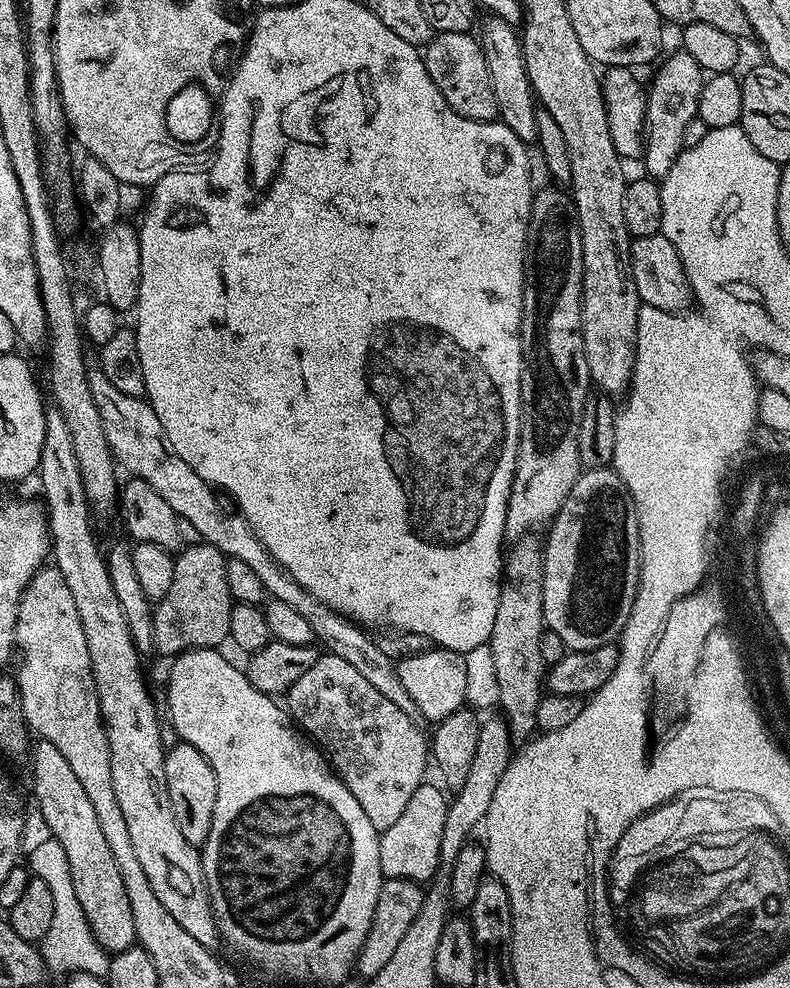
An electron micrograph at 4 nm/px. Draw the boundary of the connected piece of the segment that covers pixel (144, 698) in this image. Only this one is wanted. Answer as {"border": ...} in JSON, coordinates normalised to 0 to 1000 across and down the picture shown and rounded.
{"border":[[[70,411],[58,416],[58,447],[53,449],[49,482],[61,524],[63,563],[78,585],[84,585],[84,593],[99,613],[99,626],[104,626],[109,658],[114,658],[127,722],[139,755],[139,787],[144,790],[144,805],[149,807],[149,817],[157,825],[175,873],[180,876],[200,913],[210,917],[210,922],[225,932],[225,937],[238,942],[249,953],[256,953],[256,957],[272,961],[276,955],[273,930],[258,892],[253,858],[235,852],[225,841],[220,819],[215,817],[208,774],[210,758],[201,743],[205,729],[197,726],[197,713],[187,701],[187,692],[177,677],[180,662],[165,642],[149,601],[144,601],[144,589],[139,589],[133,560],[122,552],[122,543],[116,539],[119,524],[104,492],[94,447],[89,447],[89,431],[84,431],[84,423],[78,423]]]}

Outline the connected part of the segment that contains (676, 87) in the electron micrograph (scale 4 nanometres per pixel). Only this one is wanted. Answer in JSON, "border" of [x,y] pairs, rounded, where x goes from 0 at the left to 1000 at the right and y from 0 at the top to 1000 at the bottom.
{"border":[[[856,51],[852,57],[842,56],[834,62],[835,70],[830,73],[830,78],[825,81],[825,86],[819,86],[816,103],[816,123],[814,135],[818,139],[815,143],[813,165],[822,179],[839,180],[841,177],[851,171],[856,161],[861,159],[861,155],[866,153],[866,137],[868,136],[868,128],[878,120],[884,111],[884,95],[889,95],[889,87],[894,80],[894,74],[890,69],[884,67],[884,63],[878,63],[878,59],[873,59],[873,55],[868,55],[863,51]]]}

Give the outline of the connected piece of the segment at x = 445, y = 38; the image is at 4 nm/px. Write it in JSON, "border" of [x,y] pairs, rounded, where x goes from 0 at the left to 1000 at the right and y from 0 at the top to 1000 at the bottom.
{"border":[[[553,32],[541,45],[535,46],[534,56],[539,75],[549,79],[549,87],[565,99],[565,103],[580,115],[585,115],[596,121],[628,121],[628,104],[625,103],[625,91],[620,87],[620,71],[615,71],[615,59],[608,50],[606,39],[592,32]]]}

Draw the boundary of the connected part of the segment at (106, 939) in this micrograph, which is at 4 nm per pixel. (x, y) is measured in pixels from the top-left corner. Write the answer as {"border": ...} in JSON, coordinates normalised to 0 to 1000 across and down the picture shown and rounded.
{"border":[[[47,748],[38,757],[41,769],[41,802],[51,813],[51,826],[62,838],[65,849],[72,850],[84,860],[84,872],[89,872],[89,889],[94,893],[94,906],[99,909],[99,917],[104,917],[104,925],[109,925],[109,933],[119,945],[119,949],[139,966],[146,966],[168,959],[173,954],[170,941],[170,925],[165,921],[165,909],[159,909],[159,896],[154,894],[154,885],[149,885],[149,877],[144,873],[144,864],[139,864],[139,855],[129,844],[124,828],[119,824],[119,816],[104,791],[99,791],[94,779],[89,779],[84,767],[63,751]]]}

